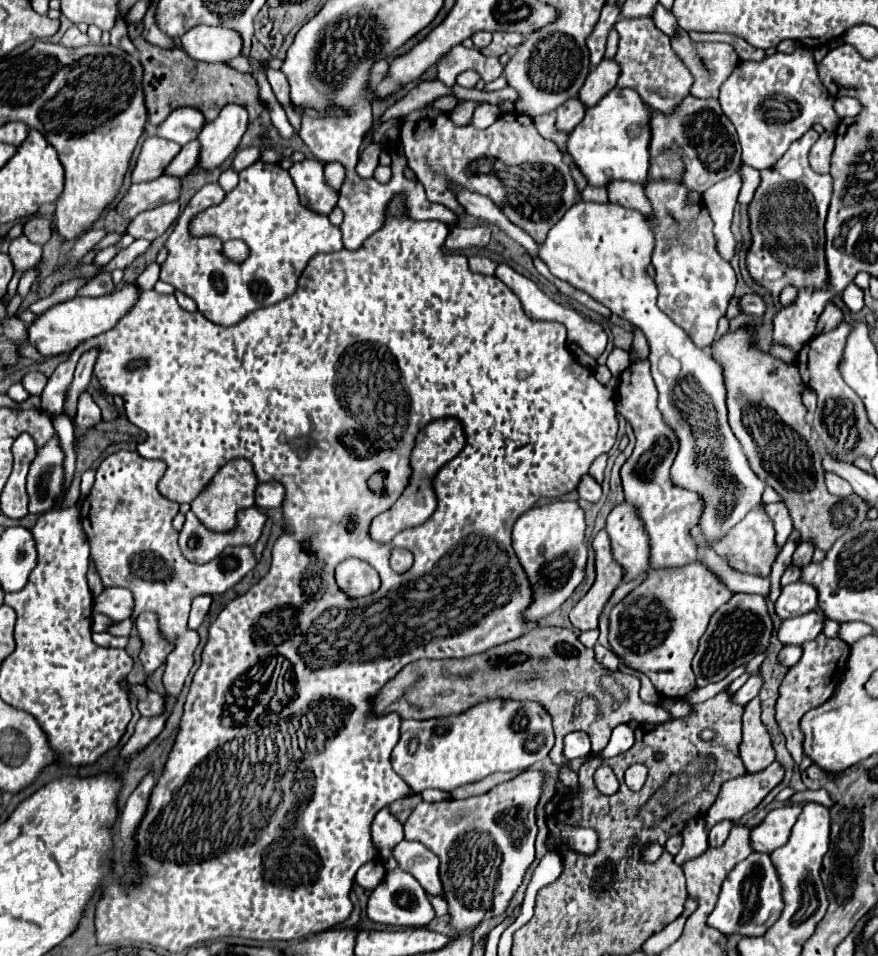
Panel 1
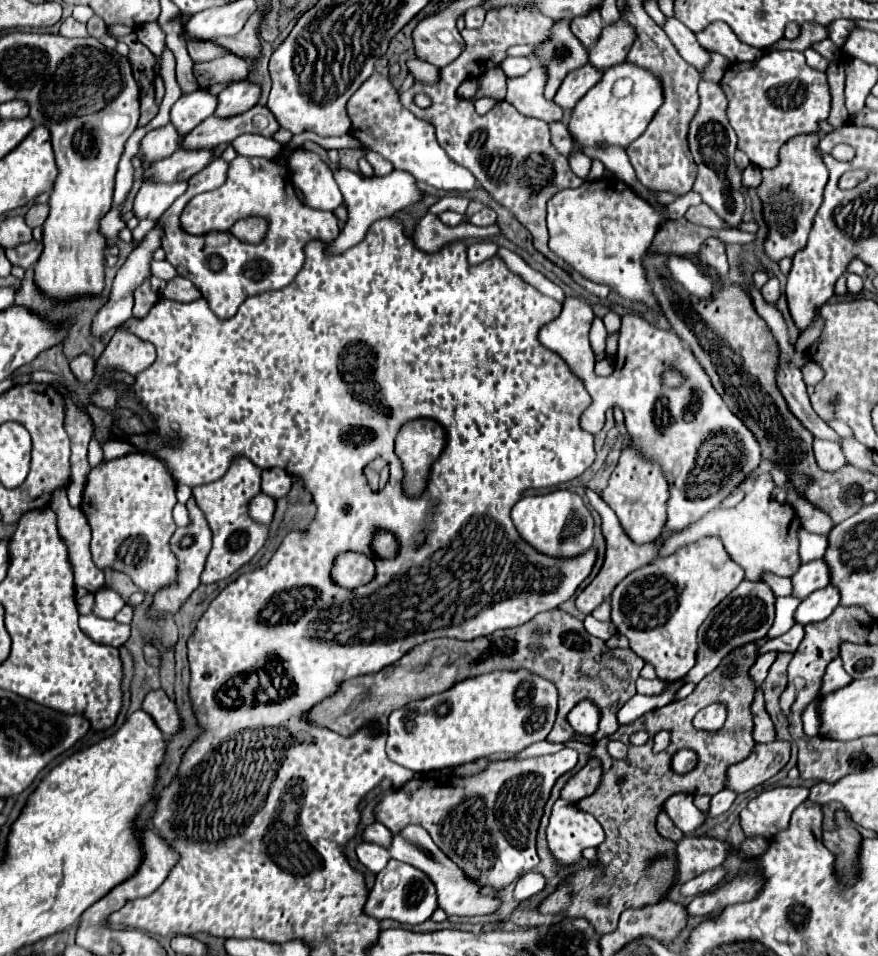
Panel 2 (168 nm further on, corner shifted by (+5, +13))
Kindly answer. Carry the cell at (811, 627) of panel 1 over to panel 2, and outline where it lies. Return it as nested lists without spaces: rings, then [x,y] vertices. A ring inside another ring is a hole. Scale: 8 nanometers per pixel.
[[[826,586],[818,592],[812,592],[808,598],[800,602],[800,606],[794,612],[794,620],[802,626],[826,620],[838,606],[838,602],[840,602],[838,590],[834,586]]]

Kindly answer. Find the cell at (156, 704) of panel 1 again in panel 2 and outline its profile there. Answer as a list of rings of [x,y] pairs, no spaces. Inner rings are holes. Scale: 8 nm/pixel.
[[[150,690],[144,696],[142,710],[154,718],[156,726],[164,732],[164,736],[172,736],[180,728],[176,704],[164,694],[164,690]]]

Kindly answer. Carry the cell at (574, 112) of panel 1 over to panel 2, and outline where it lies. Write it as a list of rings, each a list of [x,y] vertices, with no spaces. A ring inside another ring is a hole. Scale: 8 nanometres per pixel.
[[[590,64],[570,72],[562,86],[558,88],[556,96],[554,96],[554,102],[562,108],[562,110],[572,110],[576,106],[576,102],[602,78],[602,72],[592,68]]]

